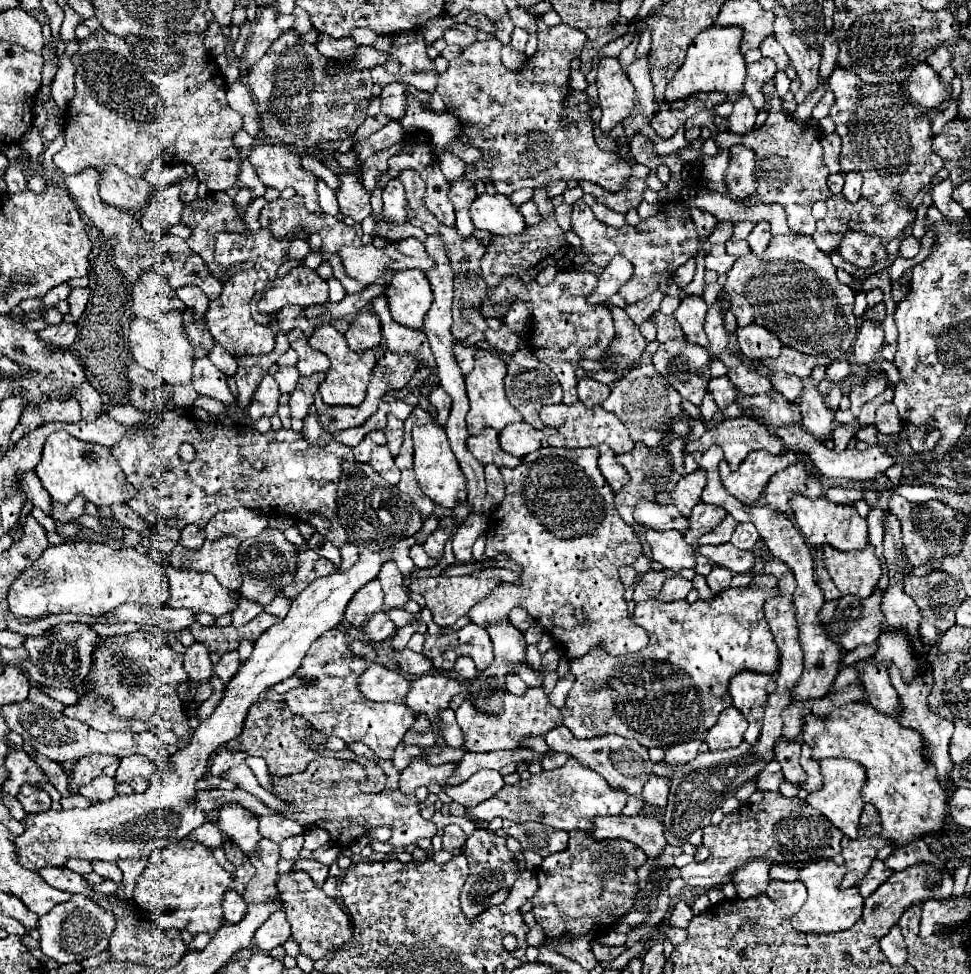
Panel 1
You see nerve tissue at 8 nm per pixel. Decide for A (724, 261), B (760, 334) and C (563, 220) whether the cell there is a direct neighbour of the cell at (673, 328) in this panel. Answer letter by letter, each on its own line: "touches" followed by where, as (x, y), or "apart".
A: apart
B: apart
C: apart

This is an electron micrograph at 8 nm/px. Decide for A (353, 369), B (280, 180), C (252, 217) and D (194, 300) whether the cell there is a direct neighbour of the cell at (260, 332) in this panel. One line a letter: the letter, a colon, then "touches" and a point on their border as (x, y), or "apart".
A: apart
B: apart
C: apart
D: touches (206, 310)

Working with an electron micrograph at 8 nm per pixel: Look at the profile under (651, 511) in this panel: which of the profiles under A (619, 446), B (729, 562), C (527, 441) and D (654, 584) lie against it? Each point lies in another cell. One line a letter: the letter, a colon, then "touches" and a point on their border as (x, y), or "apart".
A: apart
B: apart
C: apart
D: apart

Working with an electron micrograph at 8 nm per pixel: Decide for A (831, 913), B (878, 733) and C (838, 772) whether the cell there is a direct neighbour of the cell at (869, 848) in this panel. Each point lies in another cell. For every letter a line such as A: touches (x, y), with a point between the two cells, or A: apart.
A: touches (842, 879)
B: touches (874, 807)
C: touches (857, 827)

